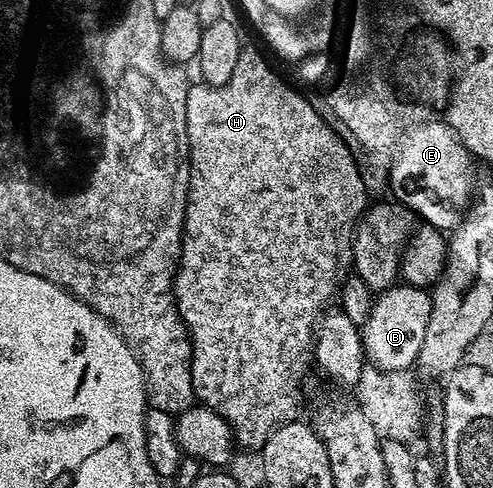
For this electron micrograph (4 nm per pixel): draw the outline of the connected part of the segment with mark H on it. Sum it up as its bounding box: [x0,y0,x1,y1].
[173,44,367,451]

